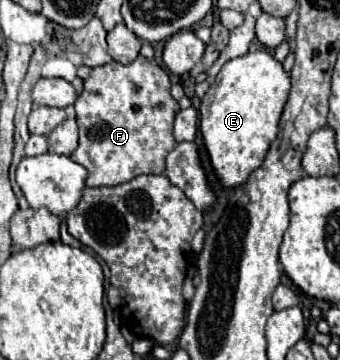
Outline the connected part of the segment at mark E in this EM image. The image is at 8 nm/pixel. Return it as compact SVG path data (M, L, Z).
M268 49L250 51L242 57L236 57L224 63L224 67L216 75L214 83L206 91L200 105L200 131L204 137L204 145L210 155L210 163L224 187L242 185L248 179L248 175L260 167L260 163L268 153L270 143L278 135L278 121L284 109L284 103L288 99L288 93L290 93L290 75L284 71L282 63L276 61L276 57Z

